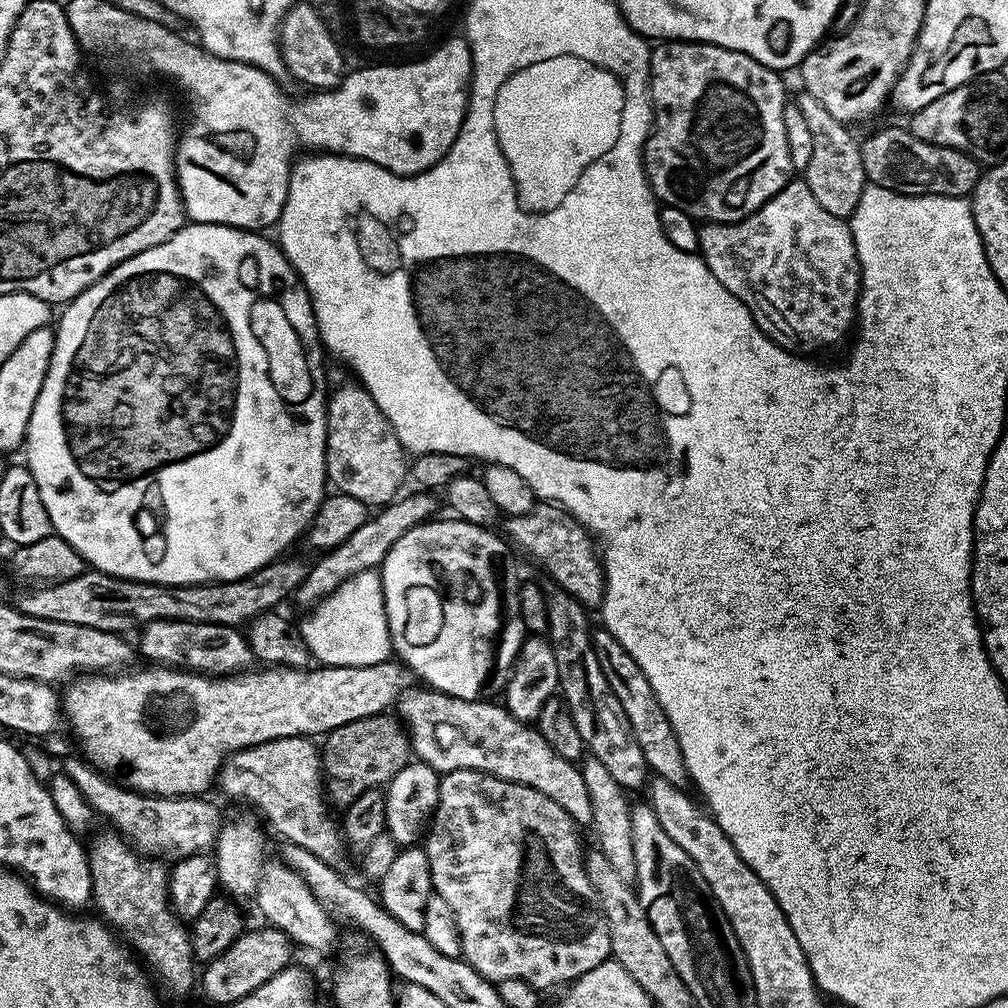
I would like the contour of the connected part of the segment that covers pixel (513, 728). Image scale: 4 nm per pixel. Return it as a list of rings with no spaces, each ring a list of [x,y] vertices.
[[[435,690],[416,691],[400,697],[398,716],[412,741],[412,750],[419,763],[428,764],[438,774],[474,770],[530,786],[558,802],[577,825],[591,825],[590,794],[586,794],[579,767],[559,756],[539,730],[525,721],[514,719],[499,703],[487,704],[484,698],[463,700]]]

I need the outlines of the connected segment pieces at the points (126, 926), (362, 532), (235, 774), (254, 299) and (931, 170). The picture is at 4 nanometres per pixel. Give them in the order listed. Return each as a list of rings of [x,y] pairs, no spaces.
[[[97,831],[91,837],[92,845],[89,843],[86,848],[92,875],[91,903],[96,904],[101,912],[97,913],[135,949],[158,984],[160,979],[159,987],[172,996],[184,996],[197,983],[198,962],[192,955],[189,925],[170,907],[169,869],[159,859],[141,856],[119,832],[107,831]]]
[[[412,490],[412,493],[401,495],[390,504],[383,505],[377,514],[369,515],[366,522],[362,522],[359,530],[354,530],[354,534],[350,534],[350,538],[346,538],[346,542],[342,542],[337,548],[330,549],[329,552],[323,553],[319,557],[320,561],[309,567],[306,578],[301,582],[294,593],[294,601],[300,608],[311,610],[326,599],[334,590],[338,590],[338,586],[342,586],[342,582],[346,582],[350,578],[354,578],[363,572],[371,572],[379,569],[383,564],[386,554],[390,554],[390,546],[394,546],[394,542],[398,542],[398,538],[402,538],[402,534],[406,534],[406,530],[410,530],[419,524],[427,524],[429,520],[437,515],[436,500],[431,491],[428,490]]]
[[[287,736],[233,752],[220,767],[218,788],[232,800],[253,804],[263,823],[269,829],[272,827],[281,841],[302,846],[302,850],[310,850],[310,854],[322,858],[322,862],[340,866],[346,853],[346,841],[337,817],[335,820],[328,816],[322,752],[312,744],[315,743],[306,736]]]
[[[188,222],[188,223],[185,223],[185,225],[184,225],[184,227],[182,227],[182,228],[179,228],[179,229],[178,229],[178,231],[176,231],[176,232],[175,232],[175,233],[174,233],[174,235],[173,235],[173,236],[171,236],[171,238],[169,238],[169,240],[167,240],[167,241],[166,241],[166,242],[162,242],[162,243],[161,243],[161,244],[159,244],[159,245],[158,245],[158,246],[154,246],[154,247],[153,247],[153,248],[151,248],[151,249],[150,249],[150,250],[142,250],[142,251],[141,251],[141,252],[139,252],[139,253],[138,253],[138,254],[134,254],[134,255],[133,255],[133,256],[131,256],[131,257],[130,257],[130,258],[126,258],[126,259],[125,259],[125,260],[124,260],[124,261],[122,261],[122,262],[121,262],[121,264],[119,264],[119,265],[118,265],[118,266],[114,266],[114,267],[113,267],[113,268],[111,268],[111,269],[110,269],[110,271],[108,271],[108,273],[106,273],[106,275],[104,275],[104,276],[103,276],[103,278],[101,278],[101,280],[99,280],[99,281],[98,281],[98,282],[94,282],[94,283],[93,283],[93,284],[91,284],[91,285],[90,285],[90,287],[89,287],[89,288],[87,288],[87,289],[86,289],[86,290],[82,290],[82,294],[78,294],[78,295],[77,295],[77,296],[75,296],[75,297],[74,297],[74,299],[72,299],[72,300],[70,300],[70,301],[68,301],[68,303],[67,303],[67,305],[66,305],[66,307],[65,307],[65,308],[64,308],[64,309],[63,309],[63,311],[61,311],[61,312],[64,312],[64,313],[62,313],[62,314],[61,314],[61,316],[60,316],[60,325],[58,325],[58,326],[57,326],[57,325],[55,325],[55,328],[54,328],[54,331],[55,331],[55,334],[56,334],[56,345],[55,345],[55,346],[54,346],[54,350],[53,350],[53,351],[52,351],[52,357],[51,357],[51,358],[50,358],[50,366],[49,366],[49,367],[48,367],[48,373],[47,373],[47,374],[46,374],[46,378],[45,378],[45,379],[44,379],[44,381],[43,381],[43,382],[42,382],[42,390],[41,390],[41,391],[40,391],[40,393],[39,393],[39,394],[38,394],[38,398],[37,398],[37,399],[36,399],[36,401],[35,401],[35,402],[34,402],[34,410],[33,410],[33,411],[32,411],[32,417],[31,417],[31,418],[30,418],[30,422],[29,422],[29,423],[28,423],[28,435],[27,435],[27,437],[26,437],[26,449],[27,449],[27,448],[28,448],[28,460],[27,460],[27,459],[26,459],[26,466],[27,466],[27,467],[28,467],[28,468],[29,468],[29,469],[30,469],[30,470],[31,470],[31,471],[32,471],[32,473],[33,473],[33,474],[34,474],[34,482],[38,482],[38,494],[42,494],[42,506],[46,506],[46,514],[50,514],[50,522],[51,522],[51,523],[52,523],[52,531],[53,531],[53,533],[55,533],[55,535],[58,535],[58,536],[61,536],[61,537],[62,537],[62,538],[63,538],[63,540],[65,540],[65,541],[66,541],[66,542],[70,542],[70,546],[74,546],[74,550],[78,550],[78,554],[82,554],[82,558],[83,558],[83,559],[84,559],[84,562],[85,562],[85,565],[87,565],[87,567],[88,567],[88,568],[89,568],[89,569],[92,569],[92,570],[95,570],[95,571],[97,571],[97,572],[105,572],[105,573],[106,573],[106,574],[110,574],[110,575],[111,575],[111,576],[117,576],[117,577],[118,577],[118,578],[122,578],[122,579],[123,579],[123,580],[137,580],[137,581],[138,581],[138,582],[146,582],[146,583],[147,583],[147,584],[225,584],[225,583],[226,583],[226,582],[234,582],[234,581],[235,581],[235,580],[241,580],[241,579],[242,579],[242,578],[246,578],[246,577],[247,577],[247,576],[249,576],[249,575],[250,575],[250,574],[254,574],[254,570],[258,570],[258,569],[259,569],[259,568],[261,568],[261,567],[262,567],[262,566],[266,566],[266,565],[267,565],[267,564],[271,564],[271,563],[272,563],[272,561],[273,561],[273,560],[275,560],[275,559],[277,559],[277,558],[280,558],[280,557],[283,557],[283,556],[284,556],[284,555],[285,555],[285,553],[287,553],[287,552],[284,552],[284,551],[286,551],[286,550],[287,550],[287,548],[288,548],[288,547],[290,547],[290,546],[291,546],[291,544],[292,544],[292,543],[294,543],[294,542],[295,542],[295,540],[296,540],[296,539],[298,539],[298,538],[299,538],[299,536],[300,536],[300,539],[301,539],[301,537],[303,537],[303,536],[304,536],[304,535],[305,535],[305,533],[307,533],[307,531],[308,531],[308,525],[309,525],[309,524],[311,524],[311,523],[312,523],[312,519],[313,519],[313,518],[314,518],[314,514],[315,514],[315,513],[316,513],[316,512],[317,512],[317,510],[318,510],[318,509],[319,509],[319,508],[320,508],[320,501],[321,501],[321,500],[323,500],[323,499],[324,499],[324,497],[325,497],[325,495],[326,495],[326,473],[325,473],[325,471],[324,471],[324,443],[325,443],[325,442],[326,442],[326,434],[327,434],[327,433],[328,433],[328,414],[327,414],[327,411],[326,411],[326,391],[325,391],[325,392],[324,392],[324,356],[325,356],[325,357],[326,357],[326,352],[325,352],[325,349],[324,349],[324,348],[323,348],[323,347],[322,347],[322,345],[321,345],[321,342],[320,342],[320,332],[319,332],[319,330],[318,330],[318,329],[316,329],[316,315],[315,315],[315,314],[314,314],[314,310],[313,310],[313,309],[312,309],[312,303],[311,303],[311,302],[310,302],[310,298],[309,298],[309,297],[308,297],[308,292],[307,292],[307,290],[305,290],[305,288],[304,288],[304,284],[303,284],[303,282],[302,282],[302,281],[301,281],[301,280],[300,280],[300,278],[299,278],[299,276],[297,276],[297,275],[296,275],[296,271],[295,271],[295,270],[294,270],[294,269],[292,269],[292,263],[290,263],[290,261],[289,261],[289,260],[287,260],[287,258],[285,258],[285,257],[284,257],[284,252],[283,252],[283,251],[282,251],[282,249],[280,249],[280,245],[279,245],[279,243],[276,243],[276,242],[273,242],[273,241],[272,241],[272,244],[271,244],[271,242],[270,242],[270,241],[268,241],[268,240],[267,240],[267,238],[266,238],[266,237],[264,237],[264,234],[261,234],[261,233],[260,233],[260,232],[259,232],[259,231],[256,231],[256,230],[249,230],[249,229],[246,229],[246,228],[232,228],[232,227],[231,227],[231,226],[230,226],[230,225],[228,225],[228,224],[197,224],[197,223],[195,223],[195,222]]]
[[[907,127],[884,128],[873,136],[863,137],[860,153],[868,184],[877,184],[907,196],[968,198],[982,175],[982,165],[970,154],[920,140]]]

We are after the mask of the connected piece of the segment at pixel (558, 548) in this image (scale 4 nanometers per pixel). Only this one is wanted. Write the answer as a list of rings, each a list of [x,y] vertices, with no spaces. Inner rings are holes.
[[[551,502],[537,503],[536,507],[526,514],[509,516],[503,522],[505,523],[503,535],[506,537],[507,543],[513,549],[521,548],[530,559],[537,560],[544,567],[545,574],[556,583],[554,585],[559,591],[573,596],[578,603],[584,605],[588,610],[599,609],[604,600],[604,565],[598,555],[592,533],[583,524],[576,521],[565,508]]]

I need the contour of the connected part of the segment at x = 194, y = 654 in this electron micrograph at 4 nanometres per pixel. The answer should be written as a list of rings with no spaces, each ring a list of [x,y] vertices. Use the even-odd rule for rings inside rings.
[[[155,620],[154,622],[150,622],[149,624],[144,625],[143,628],[139,629],[138,637],[140,636],[140,648],[138,644],[138,652],[145,656],[145,661],[151,662],[156,666],[167,666],[170,668],[178,668],[184,669],[189,672],[198,672],[201,674],[207,674],[213,678],[219,678],[222,676],[227,676],[229,674],[239,674],[245,669],[249,667],[248,663],[253,663],[254,657],[252,655],[252,651],[248,649],[248,642],[245,636],[245,633],[241,631],[239,627],[231,628],[230,626],[226,626],[225,624],[211,624],[210,622],[194,622],[191,624],[188,620]]]

